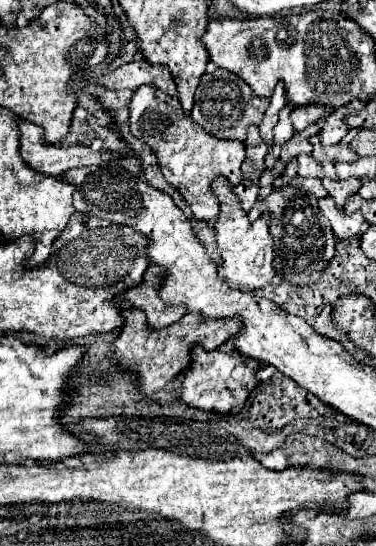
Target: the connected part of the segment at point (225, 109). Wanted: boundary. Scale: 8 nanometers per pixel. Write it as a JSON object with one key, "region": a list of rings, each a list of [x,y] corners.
{"region":[[[216,68],[212,74],[204,74],[196,88],[194,108],[190,118],[202,128],[222,140],[246,140],[246,130],[250,124],[260,124],[270,100],[256,96],[246,82],[224,68]]]}

